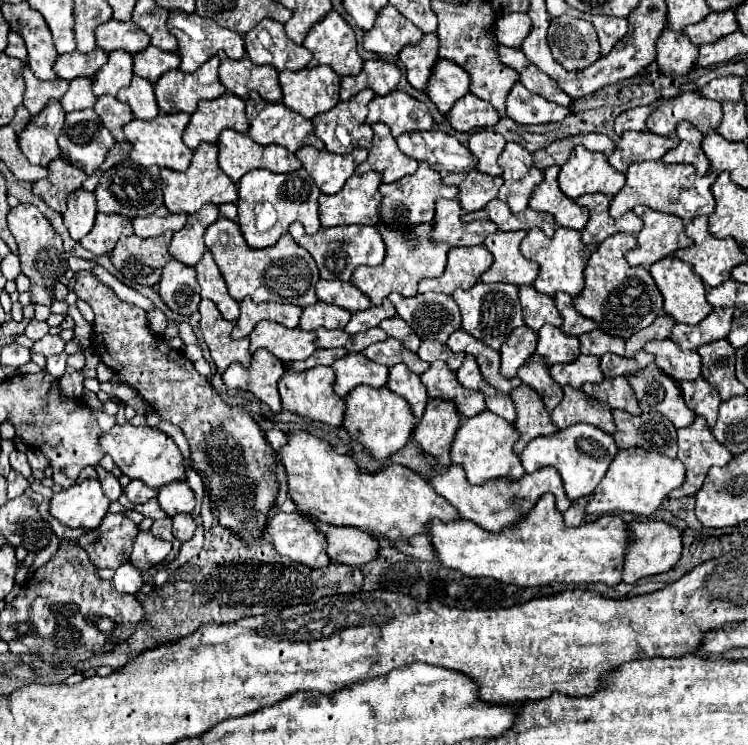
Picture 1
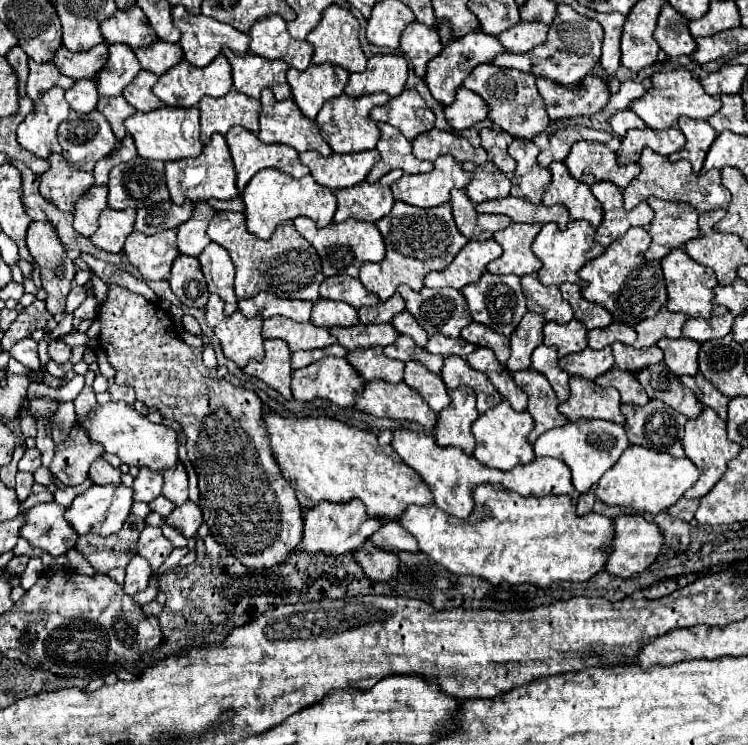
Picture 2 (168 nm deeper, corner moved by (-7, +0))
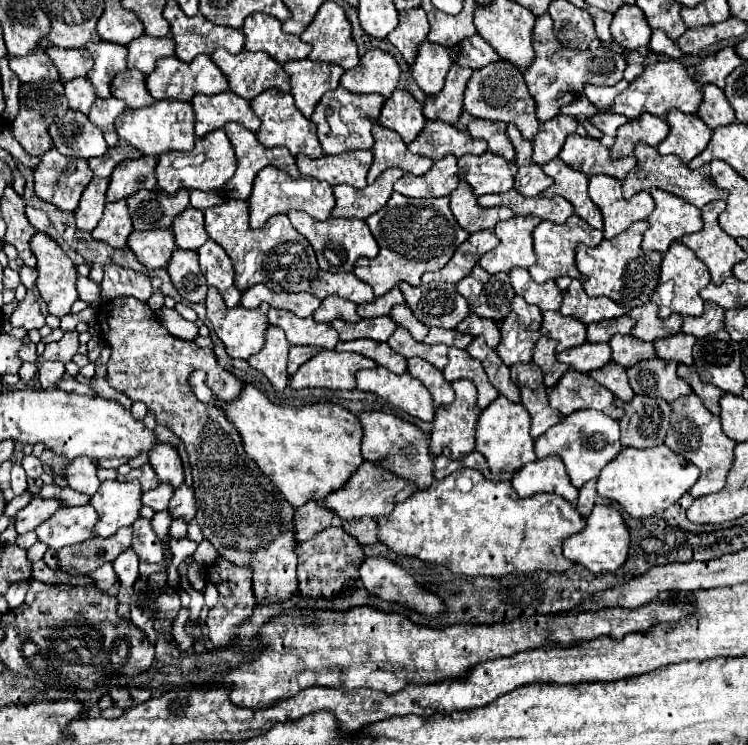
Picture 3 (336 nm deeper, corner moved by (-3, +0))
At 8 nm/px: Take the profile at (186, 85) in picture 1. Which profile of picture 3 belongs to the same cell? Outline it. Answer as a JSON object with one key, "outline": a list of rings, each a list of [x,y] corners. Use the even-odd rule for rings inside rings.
{"outline":[[[199,55],[195,61],[185,63],[177,57],[163,57],[159,59],[155,71],[147,75],[147,89],[153,95],[153,99],[175,99],[175,101],[191,101],[193,95],[217,95],[229,89],[227,79],[223,77],[223,71],[213,63],[211,55]]]}

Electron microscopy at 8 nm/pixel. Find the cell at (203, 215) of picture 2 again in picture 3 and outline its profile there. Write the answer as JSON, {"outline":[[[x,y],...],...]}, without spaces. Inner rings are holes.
{"outline":[[[187,207],[183,213],[179,213],[171,229],[175,233],[175,245],[179,249],[197,251],[209,239],[203,227],[203,211],[193,209],[193,207]]]}

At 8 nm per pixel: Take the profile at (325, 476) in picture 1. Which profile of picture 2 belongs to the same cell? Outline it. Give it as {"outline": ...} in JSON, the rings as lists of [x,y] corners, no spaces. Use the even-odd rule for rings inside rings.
{"outline":[[[263,411],[263,423],[269,435],[273,457],[283,477],[295,489],[303,509],[311,509],[321,501],[345,503],[361,499],[369,515],[395,521],[407,505],[433,503],[431,491],[417,473],[411,473],[391,445],[379,445],[377,435],[351,427],[333,417],[301,417],[289,419],[279,413]]]}

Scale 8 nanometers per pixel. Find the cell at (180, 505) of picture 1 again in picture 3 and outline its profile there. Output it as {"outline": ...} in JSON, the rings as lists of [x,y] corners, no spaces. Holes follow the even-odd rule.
{"outline":[[[155,445],[155,453],[151,453],[149,463],[153,465],[161,483],[169,483],[173,489],[179,489],[179,485],[183,483],[183,465],[171,445]]]}

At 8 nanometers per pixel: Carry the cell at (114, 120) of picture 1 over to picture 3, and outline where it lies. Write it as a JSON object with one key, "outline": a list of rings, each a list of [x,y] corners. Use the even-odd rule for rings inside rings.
{"outline":[[[109,97],[109,99],[97,99],[89,111],[89,119],[103,131],[105,135],[105,141],[109,147],[115,147],[117,141],[119,141],[119,135],[115,131],[115,119],[119,113],[125,111],[125,103],[115,99],[115,97]]]}

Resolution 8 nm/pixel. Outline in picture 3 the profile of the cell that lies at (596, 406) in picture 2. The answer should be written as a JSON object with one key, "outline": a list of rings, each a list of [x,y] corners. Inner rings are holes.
{"outline":[[[569,369],[559,385],[551,387],[547,393],[549,405],[565,417],[579,409],[597,409],[613,419],[623,417],[623,409],[615,407],[615,395],[609,389],[605,389],[597,381],[591,381],[589,375],[573,369]]]}

